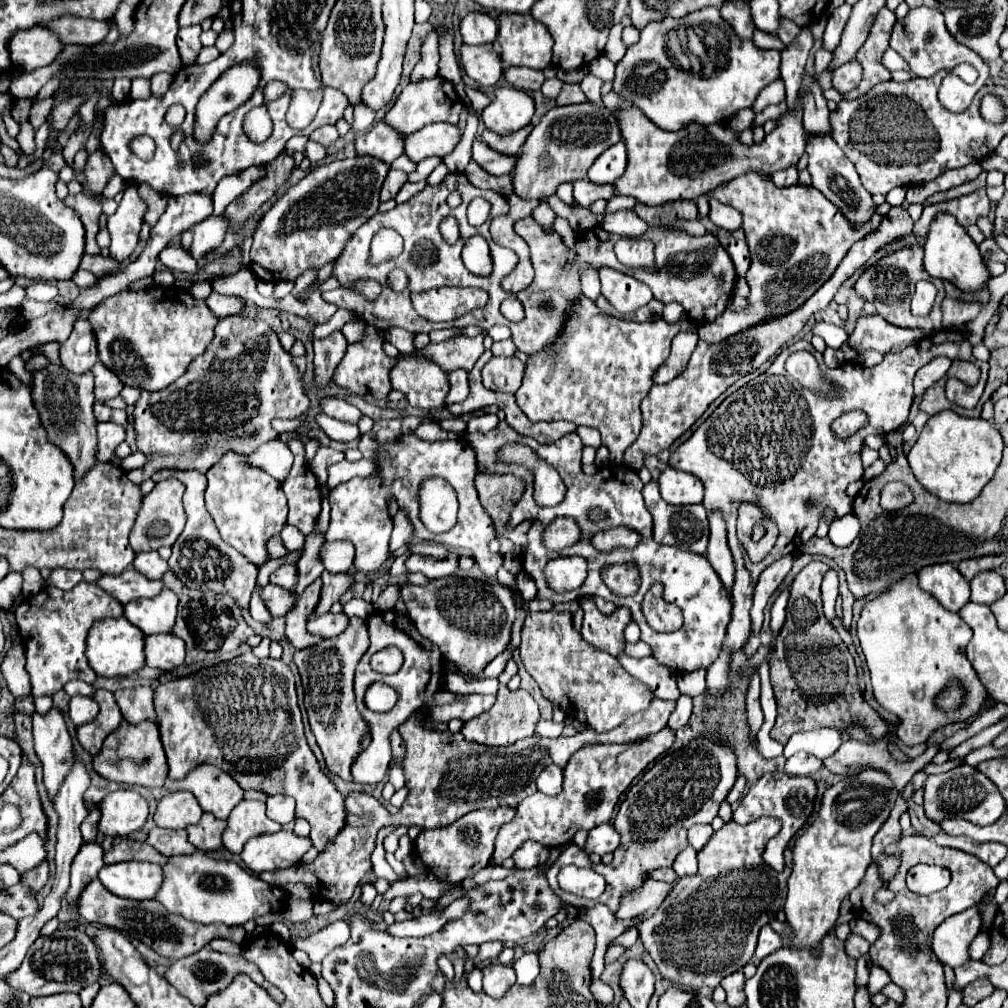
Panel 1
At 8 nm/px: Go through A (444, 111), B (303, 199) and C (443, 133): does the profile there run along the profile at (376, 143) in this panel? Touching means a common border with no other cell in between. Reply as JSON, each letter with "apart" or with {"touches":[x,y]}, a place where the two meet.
{"A":{"touches":[393,129]},"B":{"touches":[374,158]},"C":{"touches":[403,145]}}

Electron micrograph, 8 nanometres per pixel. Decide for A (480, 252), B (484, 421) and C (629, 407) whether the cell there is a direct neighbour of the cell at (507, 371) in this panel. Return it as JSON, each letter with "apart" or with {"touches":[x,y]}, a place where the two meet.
{"A":"apart","B":"apart","C":{"touches":[523,379]}}

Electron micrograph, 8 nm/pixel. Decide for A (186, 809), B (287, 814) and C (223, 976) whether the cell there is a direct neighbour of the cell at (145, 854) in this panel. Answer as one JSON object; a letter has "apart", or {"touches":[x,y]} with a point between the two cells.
{"A":"apart","B":"apart","C":"apart"}

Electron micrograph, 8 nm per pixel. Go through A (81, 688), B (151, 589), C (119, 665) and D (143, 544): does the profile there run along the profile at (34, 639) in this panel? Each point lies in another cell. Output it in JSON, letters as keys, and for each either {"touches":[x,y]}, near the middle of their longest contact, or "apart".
{"A":{"touches":[77,679]},"B":{"touches":[109,594]},"C":{"touches":[87,636]},"D":"apart"}

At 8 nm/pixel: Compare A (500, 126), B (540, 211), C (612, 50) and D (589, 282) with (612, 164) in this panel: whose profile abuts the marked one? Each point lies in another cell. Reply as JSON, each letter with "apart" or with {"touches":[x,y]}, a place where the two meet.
{"A":"apart","B":"apart","C":"apart","D":"apart"}

